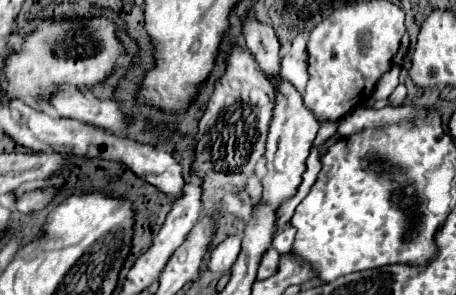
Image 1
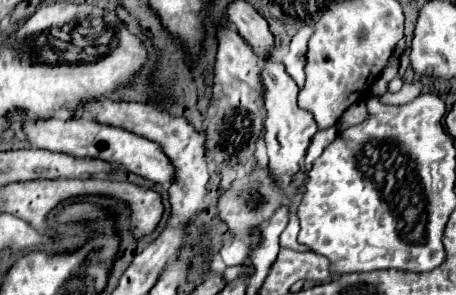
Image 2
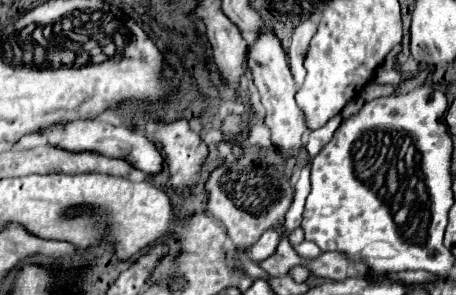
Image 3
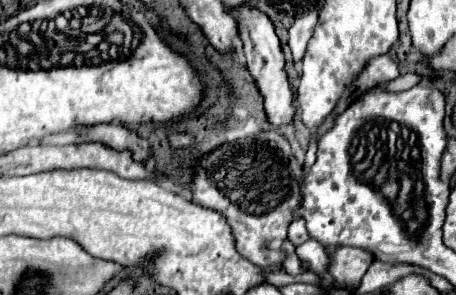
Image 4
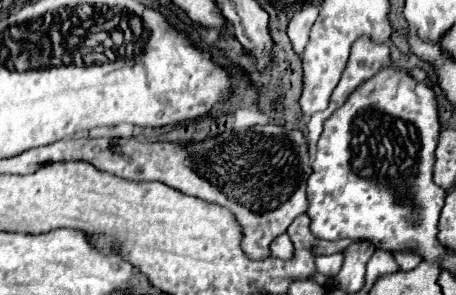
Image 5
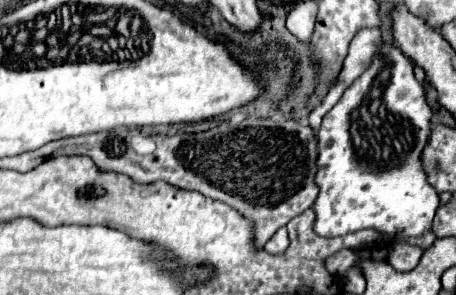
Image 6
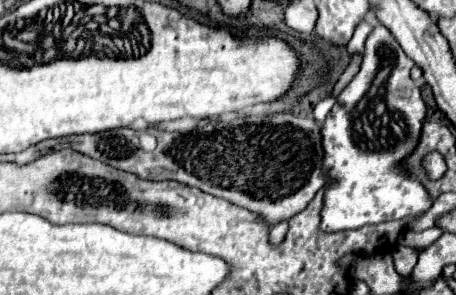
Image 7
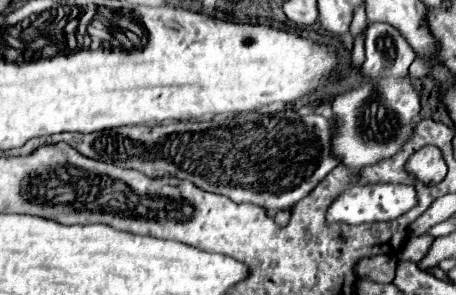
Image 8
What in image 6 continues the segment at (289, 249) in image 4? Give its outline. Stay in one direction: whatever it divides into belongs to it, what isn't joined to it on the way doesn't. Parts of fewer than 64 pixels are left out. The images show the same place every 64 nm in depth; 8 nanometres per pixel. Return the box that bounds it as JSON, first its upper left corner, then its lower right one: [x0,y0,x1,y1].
[264,228,288,252]

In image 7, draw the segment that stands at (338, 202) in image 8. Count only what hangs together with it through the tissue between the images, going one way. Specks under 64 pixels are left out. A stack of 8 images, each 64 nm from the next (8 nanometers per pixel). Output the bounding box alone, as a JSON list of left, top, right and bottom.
[320,26,432,232]

